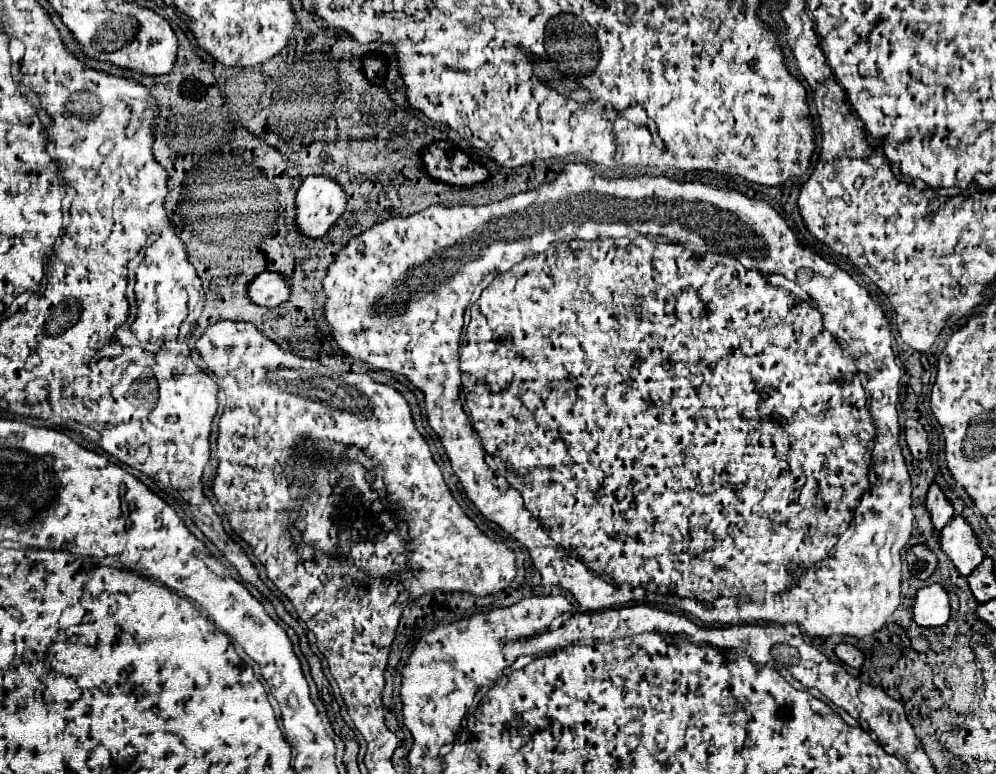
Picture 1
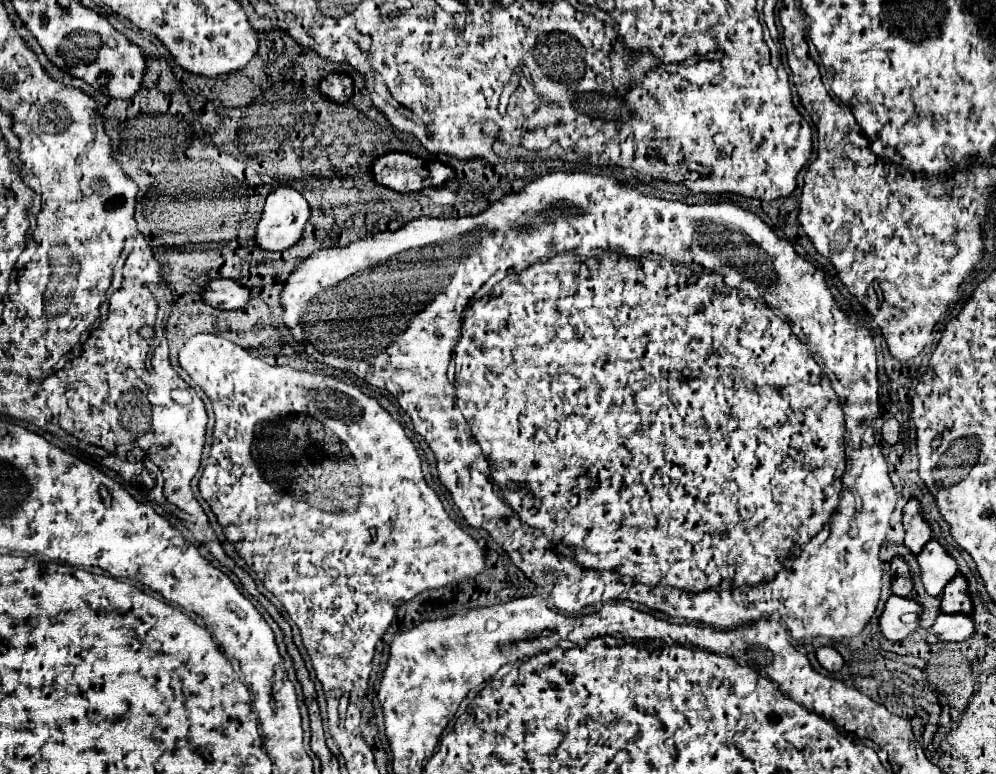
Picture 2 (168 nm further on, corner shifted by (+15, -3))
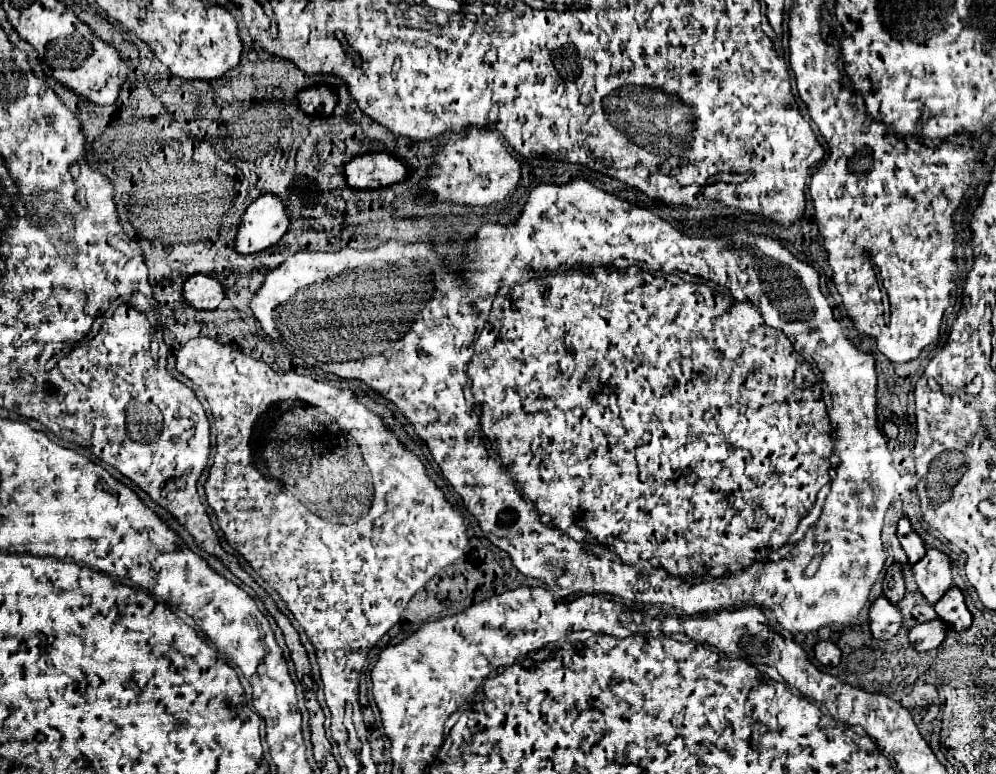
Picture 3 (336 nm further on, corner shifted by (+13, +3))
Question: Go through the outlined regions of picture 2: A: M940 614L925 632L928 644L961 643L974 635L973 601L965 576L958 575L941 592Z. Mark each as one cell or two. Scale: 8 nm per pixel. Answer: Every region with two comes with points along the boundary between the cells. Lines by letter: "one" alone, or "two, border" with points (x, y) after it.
A: two, border (940, 613), (965, 613), (972, 616)

